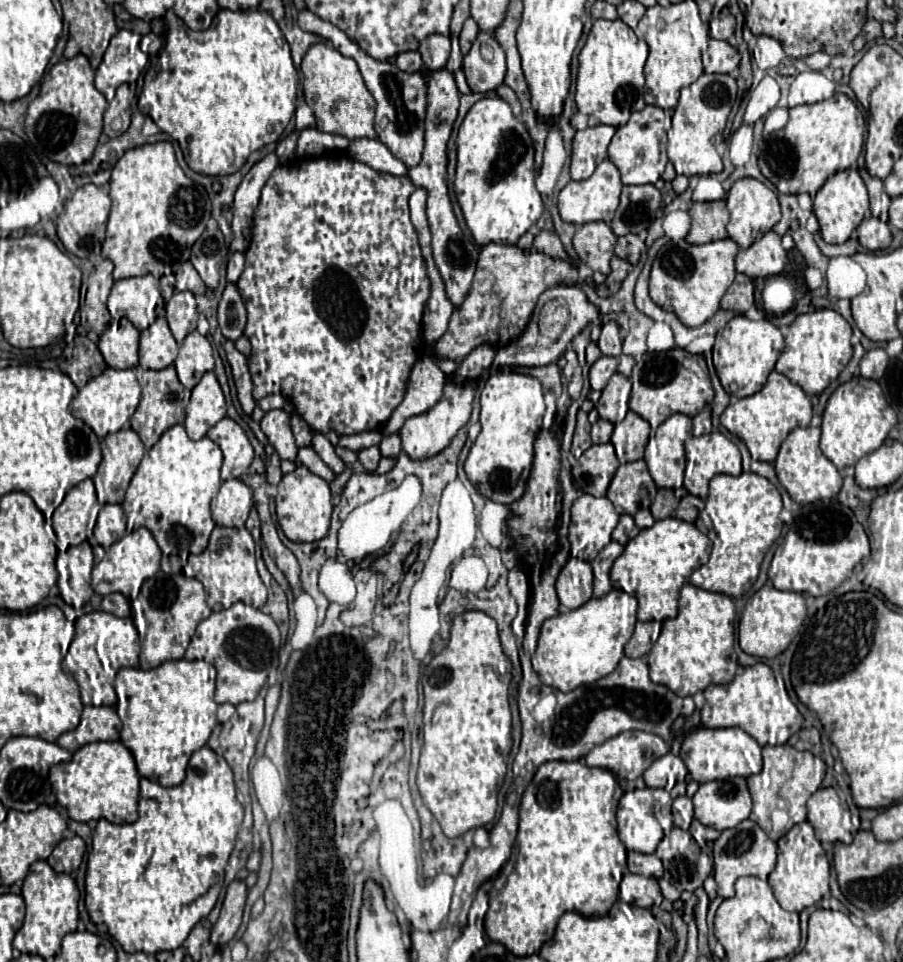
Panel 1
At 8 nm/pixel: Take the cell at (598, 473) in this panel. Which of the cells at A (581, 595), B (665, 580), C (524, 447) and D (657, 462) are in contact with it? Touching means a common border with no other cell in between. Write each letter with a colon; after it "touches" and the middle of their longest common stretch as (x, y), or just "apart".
A: apart
B: apart
C: apart
D: apart

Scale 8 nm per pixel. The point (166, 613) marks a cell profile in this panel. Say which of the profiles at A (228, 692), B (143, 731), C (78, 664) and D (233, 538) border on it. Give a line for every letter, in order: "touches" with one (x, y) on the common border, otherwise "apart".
A: touches (195, 632)
B: touches (160, 663)
C: touches (134, 624)
D: touches (203, 588)

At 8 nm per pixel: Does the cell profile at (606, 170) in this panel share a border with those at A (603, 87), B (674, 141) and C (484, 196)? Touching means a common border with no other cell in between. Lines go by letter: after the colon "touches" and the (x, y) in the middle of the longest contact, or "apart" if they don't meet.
A: apart
B: apart
C: apart

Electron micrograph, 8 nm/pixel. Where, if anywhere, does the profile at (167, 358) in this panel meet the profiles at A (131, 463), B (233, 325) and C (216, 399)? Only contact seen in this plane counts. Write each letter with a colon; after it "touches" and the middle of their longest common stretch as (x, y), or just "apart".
A: apart
B: apart
C: apart

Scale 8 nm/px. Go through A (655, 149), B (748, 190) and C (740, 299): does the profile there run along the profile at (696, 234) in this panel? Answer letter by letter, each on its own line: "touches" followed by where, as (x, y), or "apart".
A: apart
B: touches (727, 222)
C: apart

